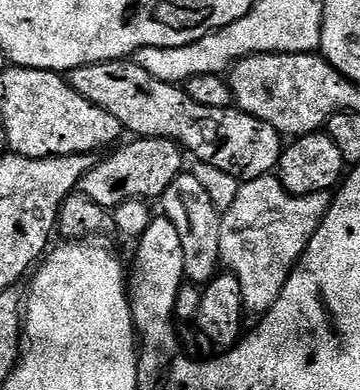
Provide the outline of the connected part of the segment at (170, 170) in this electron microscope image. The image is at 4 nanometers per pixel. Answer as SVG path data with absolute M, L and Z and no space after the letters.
M135 137L130 141L134 142L111 149L105 155L107 158L103 162L102 159L95 161L94 167L78 182L81 194L88 196L88 200L92 200L97 206L103 206L109 211L133 198L161 199L168 184L172 184L172 180L176 180L176 176L184 170L182 166L184 151L178 143L167 138Z

